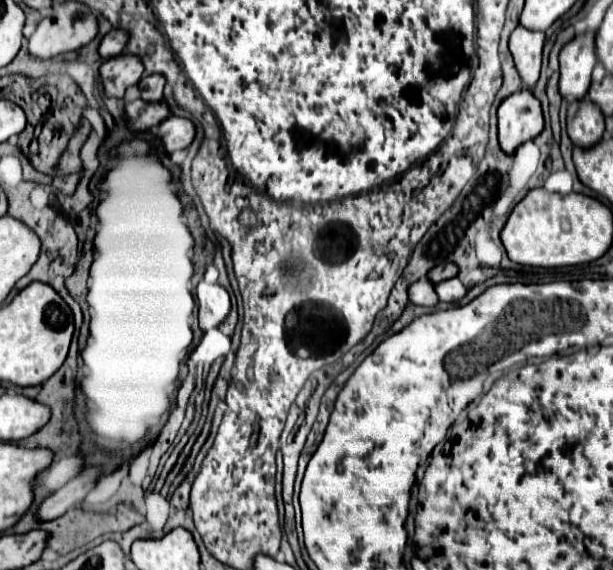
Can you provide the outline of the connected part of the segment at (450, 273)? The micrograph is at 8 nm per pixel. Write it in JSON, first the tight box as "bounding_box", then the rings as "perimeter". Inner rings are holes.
{"bounding_box":[427,262,459,284],"perimeter":[[[449,262],[449,264],[439,264],[439,266],[435,266],[427,276],[429,276],[429,280],[431,280],[433,284],[439,284],[439,282],[443,282],[443,280],[455,278],[457,272],[459,272],[459,268],[457,268],[453,262]]]}

